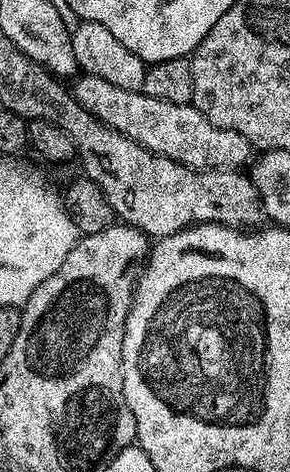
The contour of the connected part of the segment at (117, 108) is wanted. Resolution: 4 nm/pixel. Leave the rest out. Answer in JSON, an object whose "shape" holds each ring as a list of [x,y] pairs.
{"shape":[[[85,73],[73,80],[72,90],[76,101],[80,101],[80,105],[84,105],[84,109],[104,125],[124,133],[144,149],[175,159],[185,167],[194,163],[218,163],[218,143],[222,143],[222,155],[230,159],[232,169],[241,168],[241,163],[251,158],[250,142],[243,135],[212,125],[190,103],[165,103],[156,97],[143,95],[141,91],[120,89],[104,81],[104,77]]]}

